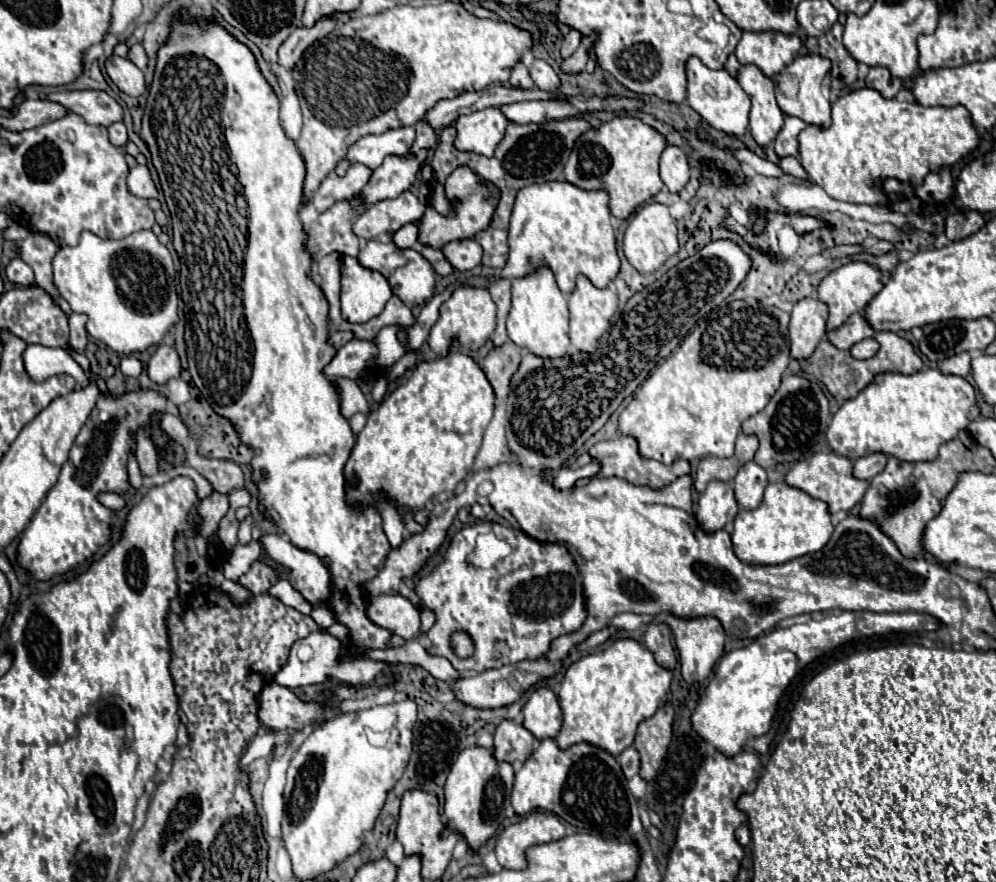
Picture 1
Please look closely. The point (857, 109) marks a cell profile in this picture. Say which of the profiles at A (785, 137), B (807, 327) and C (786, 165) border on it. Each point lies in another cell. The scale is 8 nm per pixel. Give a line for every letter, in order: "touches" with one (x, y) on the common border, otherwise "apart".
A: touches (797, 141)
B: apart
C: touches (803, 167)

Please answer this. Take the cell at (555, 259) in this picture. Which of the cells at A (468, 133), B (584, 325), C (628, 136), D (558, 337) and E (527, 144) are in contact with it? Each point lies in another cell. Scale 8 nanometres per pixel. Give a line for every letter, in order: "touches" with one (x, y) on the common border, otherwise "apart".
A: apart
B: touches (590, 281)
C: touches (594, 189)
D: touches (552, 273)
E: touches (511, 213)

